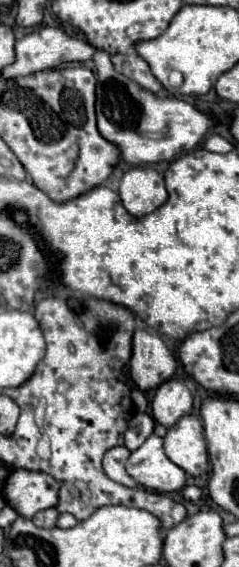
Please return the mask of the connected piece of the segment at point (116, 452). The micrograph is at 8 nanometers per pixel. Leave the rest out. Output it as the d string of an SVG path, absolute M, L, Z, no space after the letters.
M112 447L106 455L104 455L104 461L102 461L102 467L106 471L106 475L120 483L120 485L126 485L126 487L138 487L138 483L126 473L124 465L126 465L126 459L130 457L130 451L126 447Z

